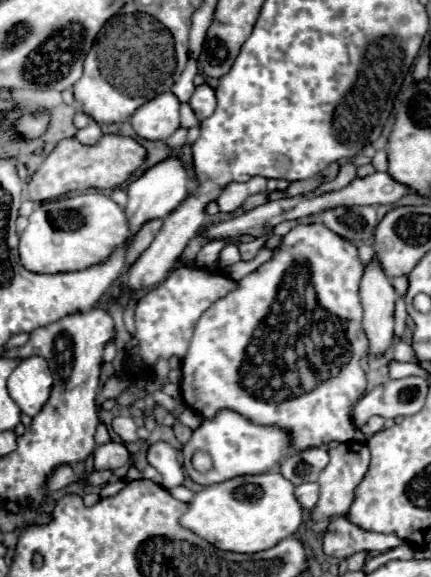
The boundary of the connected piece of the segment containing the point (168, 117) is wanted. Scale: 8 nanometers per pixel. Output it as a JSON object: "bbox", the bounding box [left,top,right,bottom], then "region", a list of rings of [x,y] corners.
{"bbox":[130,92,180,140],"region":[[[164,92],[142,104],[130,118],[132,128],[140,138],[166,140],[180,128],[180,102],[172,92]]]}

